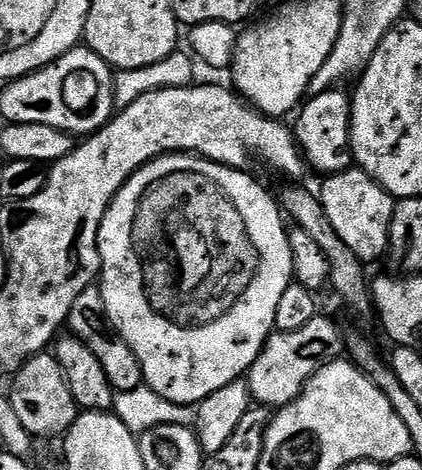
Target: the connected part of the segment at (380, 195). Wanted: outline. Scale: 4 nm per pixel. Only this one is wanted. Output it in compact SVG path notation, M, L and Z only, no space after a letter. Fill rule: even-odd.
M359 168L327 175L323 182L324 187L318 190L320 203L322 208L326 208L326 216L330 216L330 224L334 224L334 232L338 232L338 236L342 236L346 248L350 248L350 252L354 252L354 256L358 256L360 261L365 264L376 262L379 258L383 259L388 253L390 224L392 223L392 213L396 207L392 195L387 194L365 170Z

